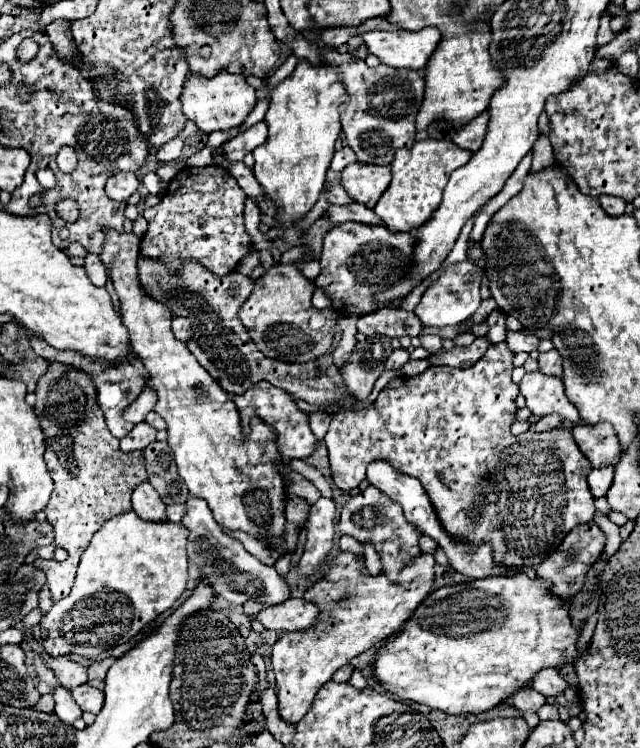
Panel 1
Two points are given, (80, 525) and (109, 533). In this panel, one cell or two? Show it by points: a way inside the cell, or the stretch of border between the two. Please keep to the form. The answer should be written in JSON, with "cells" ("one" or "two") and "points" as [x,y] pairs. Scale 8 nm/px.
{"cells":"two","points":[[58,602],[58,600],[70,594],[78,572],[81,555],[90,545],[94,534],[110,518],[133,509]]}

